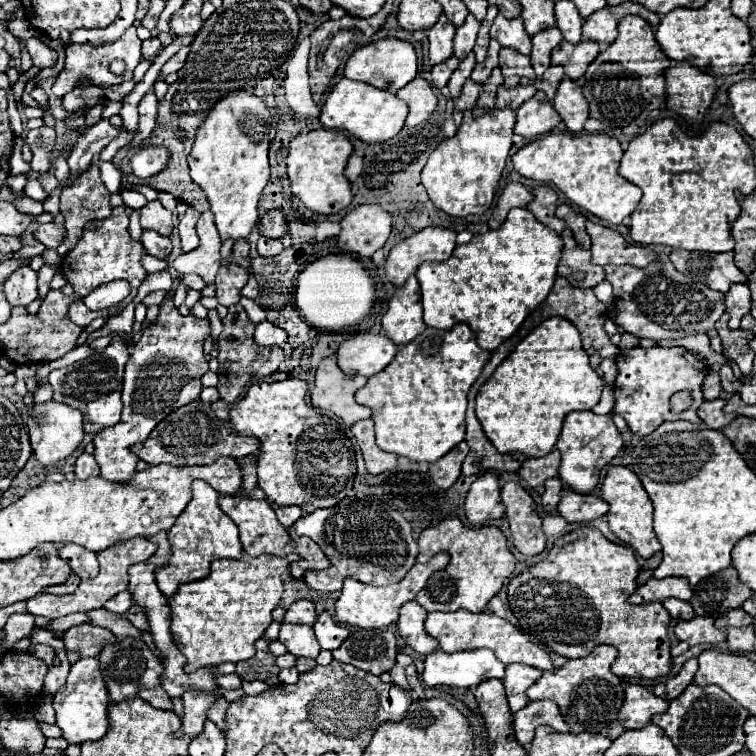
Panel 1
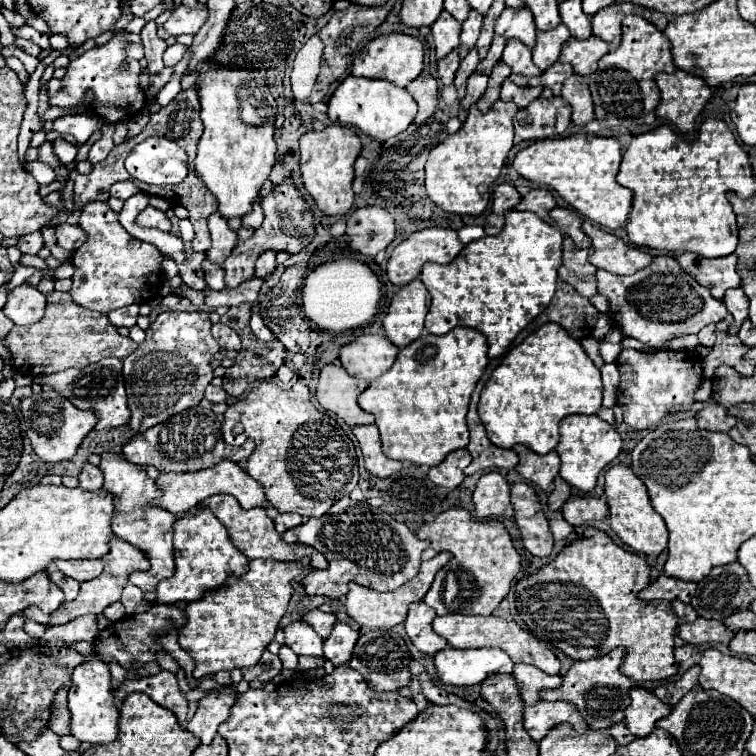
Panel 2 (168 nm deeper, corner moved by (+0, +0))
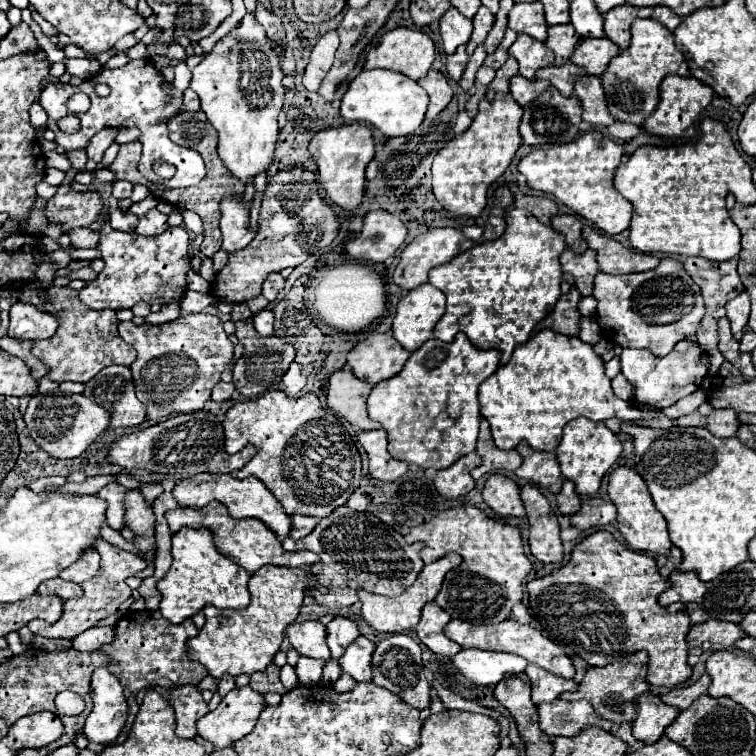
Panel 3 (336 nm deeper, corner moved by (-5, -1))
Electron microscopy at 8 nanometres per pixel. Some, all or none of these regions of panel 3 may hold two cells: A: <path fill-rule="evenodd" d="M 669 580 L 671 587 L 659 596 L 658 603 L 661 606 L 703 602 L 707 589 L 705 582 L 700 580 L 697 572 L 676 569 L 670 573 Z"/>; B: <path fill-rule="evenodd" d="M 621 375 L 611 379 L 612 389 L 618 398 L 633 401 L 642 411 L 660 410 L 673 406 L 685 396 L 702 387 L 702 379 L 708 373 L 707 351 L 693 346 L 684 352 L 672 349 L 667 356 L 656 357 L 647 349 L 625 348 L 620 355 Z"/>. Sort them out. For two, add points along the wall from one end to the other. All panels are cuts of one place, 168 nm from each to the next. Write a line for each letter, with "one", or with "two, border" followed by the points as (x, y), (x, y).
A: one
B: two, border (621, 375), (624, 376), (634, 390), (633, 400)

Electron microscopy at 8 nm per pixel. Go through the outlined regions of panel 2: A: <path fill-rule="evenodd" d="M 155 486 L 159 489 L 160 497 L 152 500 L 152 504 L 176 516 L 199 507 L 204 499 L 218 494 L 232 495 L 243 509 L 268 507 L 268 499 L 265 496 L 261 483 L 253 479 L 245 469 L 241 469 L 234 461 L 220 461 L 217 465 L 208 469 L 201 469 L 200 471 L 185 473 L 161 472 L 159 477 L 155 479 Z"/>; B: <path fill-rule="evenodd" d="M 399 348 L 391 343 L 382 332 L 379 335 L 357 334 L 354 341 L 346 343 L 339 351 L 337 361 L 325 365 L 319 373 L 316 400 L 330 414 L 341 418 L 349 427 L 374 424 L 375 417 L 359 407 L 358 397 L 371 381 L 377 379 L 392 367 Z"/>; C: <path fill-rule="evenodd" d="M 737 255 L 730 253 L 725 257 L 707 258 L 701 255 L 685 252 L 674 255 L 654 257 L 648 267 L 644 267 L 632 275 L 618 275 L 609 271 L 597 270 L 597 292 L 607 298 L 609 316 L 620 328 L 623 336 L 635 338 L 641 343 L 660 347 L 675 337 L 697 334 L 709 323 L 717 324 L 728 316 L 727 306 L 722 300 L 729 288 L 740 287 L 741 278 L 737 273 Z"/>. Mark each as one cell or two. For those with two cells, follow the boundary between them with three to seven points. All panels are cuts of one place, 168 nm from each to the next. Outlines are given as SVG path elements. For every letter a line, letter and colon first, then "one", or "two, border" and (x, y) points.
A: one
B: two, border (337, 360), (350, 374), (355, 377), (364, 378), (369, 382)
C: two, border (676, 255), (675, 260), (678, 264), (713, 296), (721, 300)

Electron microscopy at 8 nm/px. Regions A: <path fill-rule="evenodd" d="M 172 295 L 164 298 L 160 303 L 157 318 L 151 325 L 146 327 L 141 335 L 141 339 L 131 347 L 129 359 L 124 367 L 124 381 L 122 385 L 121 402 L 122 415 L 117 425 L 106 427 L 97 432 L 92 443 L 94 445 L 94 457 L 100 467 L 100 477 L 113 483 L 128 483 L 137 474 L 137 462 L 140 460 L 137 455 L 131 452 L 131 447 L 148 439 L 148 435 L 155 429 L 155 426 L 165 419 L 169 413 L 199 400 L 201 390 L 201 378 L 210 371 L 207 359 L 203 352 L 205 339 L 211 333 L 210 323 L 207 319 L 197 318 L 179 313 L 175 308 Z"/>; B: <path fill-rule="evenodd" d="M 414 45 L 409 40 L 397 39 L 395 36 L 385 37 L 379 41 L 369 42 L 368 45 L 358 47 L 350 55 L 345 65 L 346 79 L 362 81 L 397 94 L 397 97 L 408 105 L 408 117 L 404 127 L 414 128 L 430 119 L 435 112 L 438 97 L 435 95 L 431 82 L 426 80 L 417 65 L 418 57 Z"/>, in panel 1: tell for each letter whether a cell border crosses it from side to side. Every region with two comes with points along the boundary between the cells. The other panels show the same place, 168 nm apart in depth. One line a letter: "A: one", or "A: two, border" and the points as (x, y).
A: one
B: two, border (420, 74), (416, 75), (395, 93)

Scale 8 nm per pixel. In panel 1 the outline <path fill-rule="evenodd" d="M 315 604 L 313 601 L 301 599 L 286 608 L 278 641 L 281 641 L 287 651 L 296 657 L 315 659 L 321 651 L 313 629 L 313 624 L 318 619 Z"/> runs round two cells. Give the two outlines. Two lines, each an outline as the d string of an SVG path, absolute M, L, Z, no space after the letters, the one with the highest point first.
M301 599L286 608L284 623L305 624L313 626L318 619L318 613L315 611L316 603L313 601Z
M282 623L278 641L296 657L315 659L321 651L313 626L310 625Z

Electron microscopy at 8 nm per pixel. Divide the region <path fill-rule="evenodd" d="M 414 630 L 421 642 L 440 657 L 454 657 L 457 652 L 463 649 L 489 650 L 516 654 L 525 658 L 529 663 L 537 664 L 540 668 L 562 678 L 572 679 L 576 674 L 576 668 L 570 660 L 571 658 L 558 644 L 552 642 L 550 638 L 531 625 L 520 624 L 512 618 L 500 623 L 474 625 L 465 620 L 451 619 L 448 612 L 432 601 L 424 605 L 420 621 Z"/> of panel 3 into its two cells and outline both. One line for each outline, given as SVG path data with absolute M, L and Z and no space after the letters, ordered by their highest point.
M435 601L425 604L418 625L415 626L417 637L429 650L440 657L454 657L462 646L445 636L444 627L451 617Z
M512 618L500 623L479 625L471 624L465 620L451 619L444 627L444 633L450 640L462 646L462 649L480 649L516 654L525 658L529 663L537 664L540 668L566 679L572 679L576 674L576 668L570 660L571 658L558 644L552 642L550 638L544 636L541 631L531 625L520 624Z

